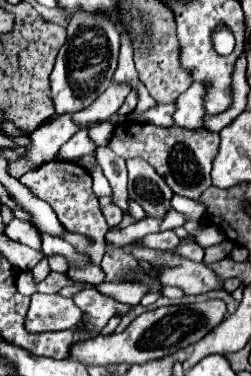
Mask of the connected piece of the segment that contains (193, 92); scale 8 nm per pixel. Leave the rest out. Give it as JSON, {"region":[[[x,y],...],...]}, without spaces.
{"region":[[[194,82],[182,98],[176,102],[176,112],[174,112],[174,122],[182,128],[198,130],[204,128],[204,96],[206,96],[208,84],[204,82]]]}

